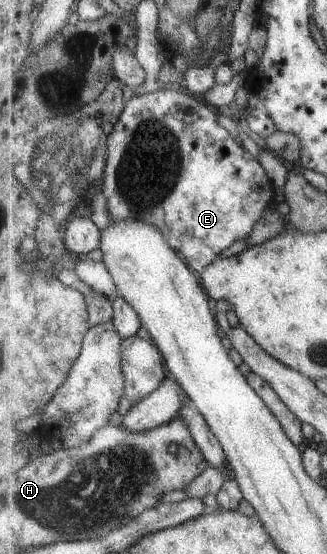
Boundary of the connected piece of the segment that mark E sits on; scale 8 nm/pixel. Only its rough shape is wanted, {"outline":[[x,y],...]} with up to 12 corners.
{"outline":[[127,101],[101,184],[202,273],[276,187],[217,110]]}

